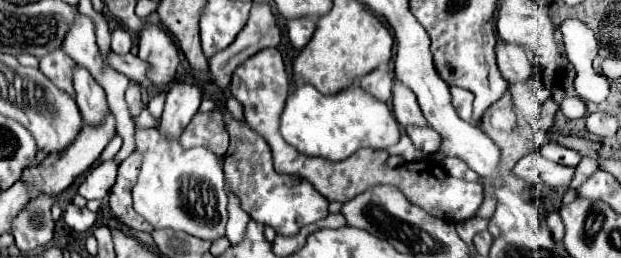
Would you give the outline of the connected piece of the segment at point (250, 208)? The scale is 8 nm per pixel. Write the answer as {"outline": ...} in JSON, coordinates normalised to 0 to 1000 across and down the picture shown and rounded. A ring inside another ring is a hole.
{"outline":[[[356,422],[366,516],[372,531],[369,578],[359,609],[362,640],[362,694],[369,709],[369,740],[378,748],[388,779],[388,810],[420,872],[433,872],[443,888],[446,911],[472,919],[485,895],[485,880],[517,857],[530,833],[527,795],[530,779],[501,725],[494,694],[475,678],[452,678],[440,647],[436,578],[430,547],[411,516],[395,469],[382,469],[366,422]]]}

